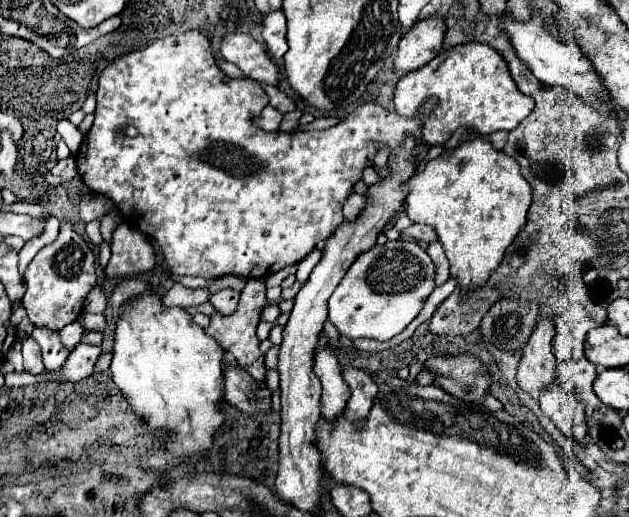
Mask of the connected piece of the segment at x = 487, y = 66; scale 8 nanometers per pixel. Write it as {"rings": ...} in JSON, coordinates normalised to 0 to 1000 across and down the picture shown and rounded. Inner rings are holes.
{"rings":[[[765,81],[727,85],[695,104],[682,124],[644,143],[628,162],[628,217],[660,228],[669,193],[695,190],[695,205],[672,224],[672,271],[682,282],[711,275],[727,248],[755,248],[762,259],[822,248],[851,209],[851,197],[828,182],[809,147],[806,120],[787,93]]]}

